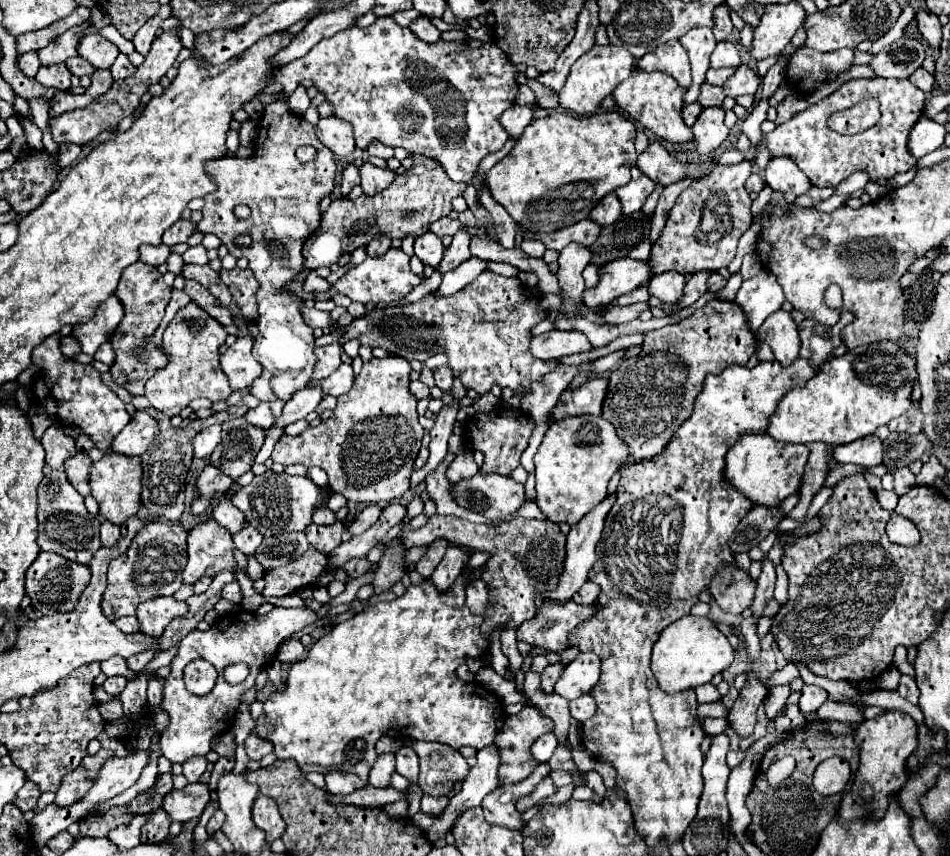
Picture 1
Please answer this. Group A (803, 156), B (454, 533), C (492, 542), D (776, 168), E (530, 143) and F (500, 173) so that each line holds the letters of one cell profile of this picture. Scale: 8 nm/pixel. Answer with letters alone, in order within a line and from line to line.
A
B C
D
E F

